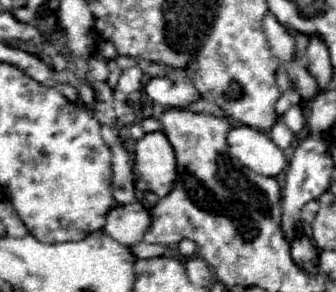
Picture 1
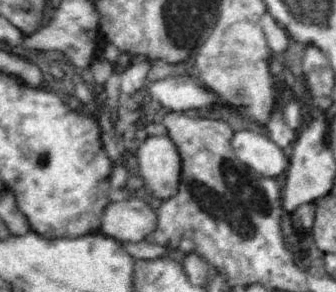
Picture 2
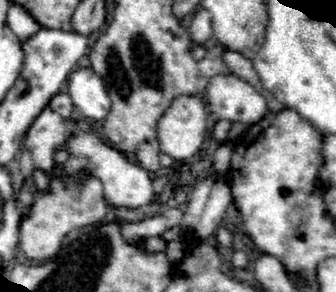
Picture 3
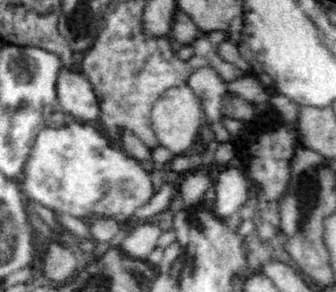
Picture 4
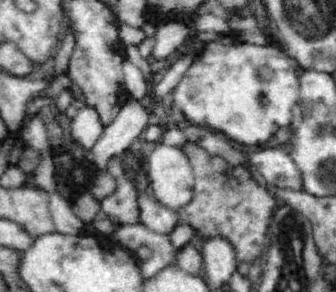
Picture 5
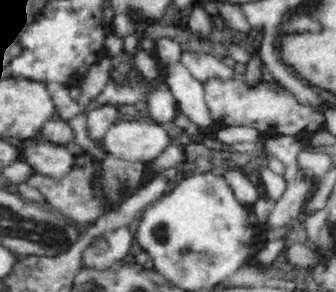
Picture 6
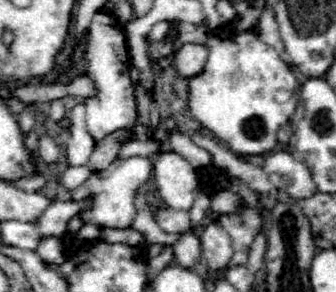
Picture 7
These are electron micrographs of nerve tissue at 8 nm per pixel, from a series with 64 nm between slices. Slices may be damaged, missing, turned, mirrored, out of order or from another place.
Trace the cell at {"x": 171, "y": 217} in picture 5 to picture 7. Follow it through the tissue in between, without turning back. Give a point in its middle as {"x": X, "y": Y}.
{"x": 170, "y": 220}

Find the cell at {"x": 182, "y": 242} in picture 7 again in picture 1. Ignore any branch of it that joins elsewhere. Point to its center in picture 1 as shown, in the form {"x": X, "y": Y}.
{"x": 198, "y": 273}

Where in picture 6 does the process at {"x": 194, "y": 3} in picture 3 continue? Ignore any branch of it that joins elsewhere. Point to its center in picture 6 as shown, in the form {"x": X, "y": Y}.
{"x": 45, "y": 159}

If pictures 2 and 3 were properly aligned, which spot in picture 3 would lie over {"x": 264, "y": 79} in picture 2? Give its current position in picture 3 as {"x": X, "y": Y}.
{"x": 52, "y": 162}

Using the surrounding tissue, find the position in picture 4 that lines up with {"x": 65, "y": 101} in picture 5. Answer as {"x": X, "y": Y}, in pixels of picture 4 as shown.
{"x": 251, "y": 222}

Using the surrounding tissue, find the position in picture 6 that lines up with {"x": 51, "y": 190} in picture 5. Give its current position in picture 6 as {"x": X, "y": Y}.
{"x": 163, "y": 21}

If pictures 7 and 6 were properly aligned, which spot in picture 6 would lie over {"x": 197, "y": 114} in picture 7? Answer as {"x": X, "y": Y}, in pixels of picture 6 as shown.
{"x": 189, "y": 184}

